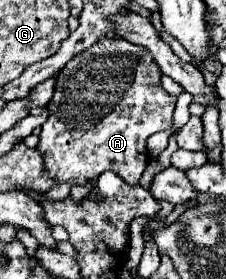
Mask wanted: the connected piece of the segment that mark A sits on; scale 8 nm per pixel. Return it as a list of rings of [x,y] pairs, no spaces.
[[[99,40],[87,52],[75,56],[59,74],[55,84],[55,96],[51,98],[49,120],[43,124],[39,134],[39,152],[45,158],[47,178],[57,178],[57,182],[73,180],[75,184],[85,184],[87,180],[97,180],[105,170],[113,170],[125,182],[137,184],[147,166],[147,138],[155,132],[173,126],[175,100],[161,88],[161,72],[147,48],[129,44],[127,40]]]

